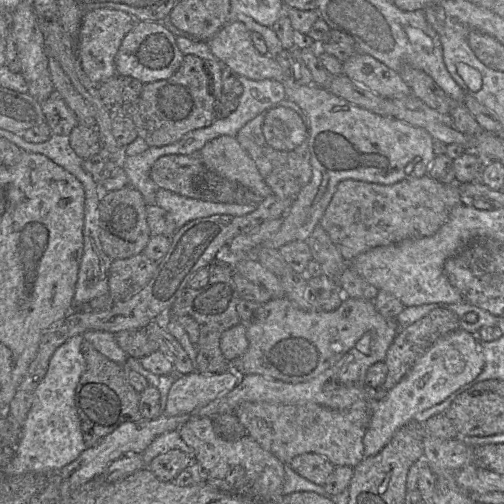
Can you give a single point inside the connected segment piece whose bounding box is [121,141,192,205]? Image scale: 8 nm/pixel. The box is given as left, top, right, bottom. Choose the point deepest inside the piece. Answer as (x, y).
(137, 167)

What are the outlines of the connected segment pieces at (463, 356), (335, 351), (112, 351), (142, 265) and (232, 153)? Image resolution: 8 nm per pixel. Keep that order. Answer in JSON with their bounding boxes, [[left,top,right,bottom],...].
[[363,329,484,457],[229,297,387,383],[2,330,179,477],[109,253,156,301],[196,135,271,199]]

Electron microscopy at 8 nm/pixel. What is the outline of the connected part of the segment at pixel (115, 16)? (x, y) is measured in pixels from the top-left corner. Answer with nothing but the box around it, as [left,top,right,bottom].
[78,8,137,84]

